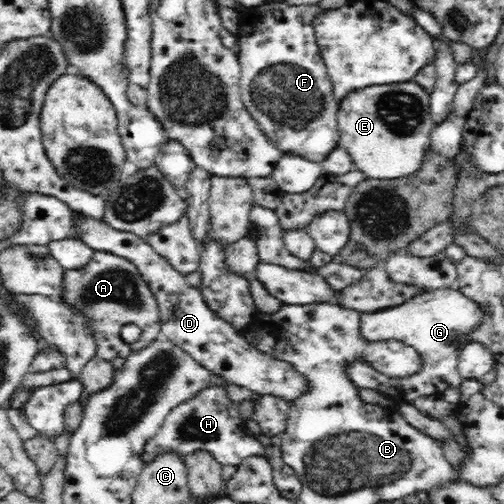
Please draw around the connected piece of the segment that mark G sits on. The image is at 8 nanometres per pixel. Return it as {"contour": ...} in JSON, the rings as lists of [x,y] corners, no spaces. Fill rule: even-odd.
{"contour":[[[456,287],[442,288],[420,294],[403,305],[373,313],[360,313],[360,336],[368,345],[396,341],[415,349],[424,361],[422,370],[403,379],[390,378],[376,370],[368,360],[354,359],[344,366],[344,376],[358,389],[381,392],[394,402],[412,402],[420,397],[441,395],[444,390],[459,388],[463,378],[459,373],[459,358],[463,343],[470,343],[471,334],[482,324],[484,310],[472,298]]]}

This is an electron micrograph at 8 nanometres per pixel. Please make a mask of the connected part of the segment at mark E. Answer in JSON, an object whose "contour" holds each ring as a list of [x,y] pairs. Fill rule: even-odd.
{"contour":[[[408,80],[408,82],[394,82],[392,84],[368,85],[364,88],[349,92],[339,102],[339,109],[337,112],[337,121],[340,131],[339,146],[346,148],[354,161],[357,169],[365,172],[368,179],[384,179],[384,178],[400,178],[408,176],[420,170],[424,157],[431,146],[431,132],[434,130],[434,123],[432,122],[431,106],[430,106],[430,91],[426,90],[420,83],[415,80]]]}

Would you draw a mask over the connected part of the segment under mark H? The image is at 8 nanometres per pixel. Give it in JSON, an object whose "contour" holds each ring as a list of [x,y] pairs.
{"contour":[[[224,388],[204,389],[198,393],[192,401],[186,401],[172,409],[159,428],[154,440],[146,446],[143,459],[146,463],[157,454],[158,451],[176,450],[184,457],[196,450],[208,450],[212,456],[223,466],[238,466],[244,458],[262,456],[268,459],[273,468],[273,481],[280,495],[293,503],[300,498],[302,483],[293,472],[293,468],[285,464],[281,457],[281,449],[273,446],[264,446],[254,436],[248,436],[243,431],[244,421],[238,413],[238,403],[230,400],[228,392]]]}

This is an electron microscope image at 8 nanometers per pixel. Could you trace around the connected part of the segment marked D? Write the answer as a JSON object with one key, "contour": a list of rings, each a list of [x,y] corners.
{"contour":[[[75,211],[73,215],[75,239],[95,252],[108,252],[120,258],[128,259],[136,265],[141,278],[148,284],[158,303],[161,336],[171,339],[176,347],[182,348],[208,370],[223,376],[228,382],[246,386],[256,395],[272,395],[286,401],[304,394],[304,377],[286,362],[268,358],[244,338],[242,331],[232,323],[226,322],[212,310],[199,288],[192,287],[186,276],[168,263],[164,256],[157,254],[155,248],[146,240],[131,233],[120,232],[108,227],[99,219],[82,215]]]}

